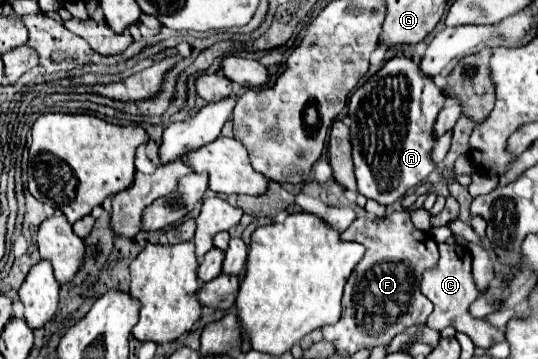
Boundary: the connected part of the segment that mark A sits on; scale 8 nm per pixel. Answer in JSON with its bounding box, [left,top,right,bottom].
[348,53,450,205]

